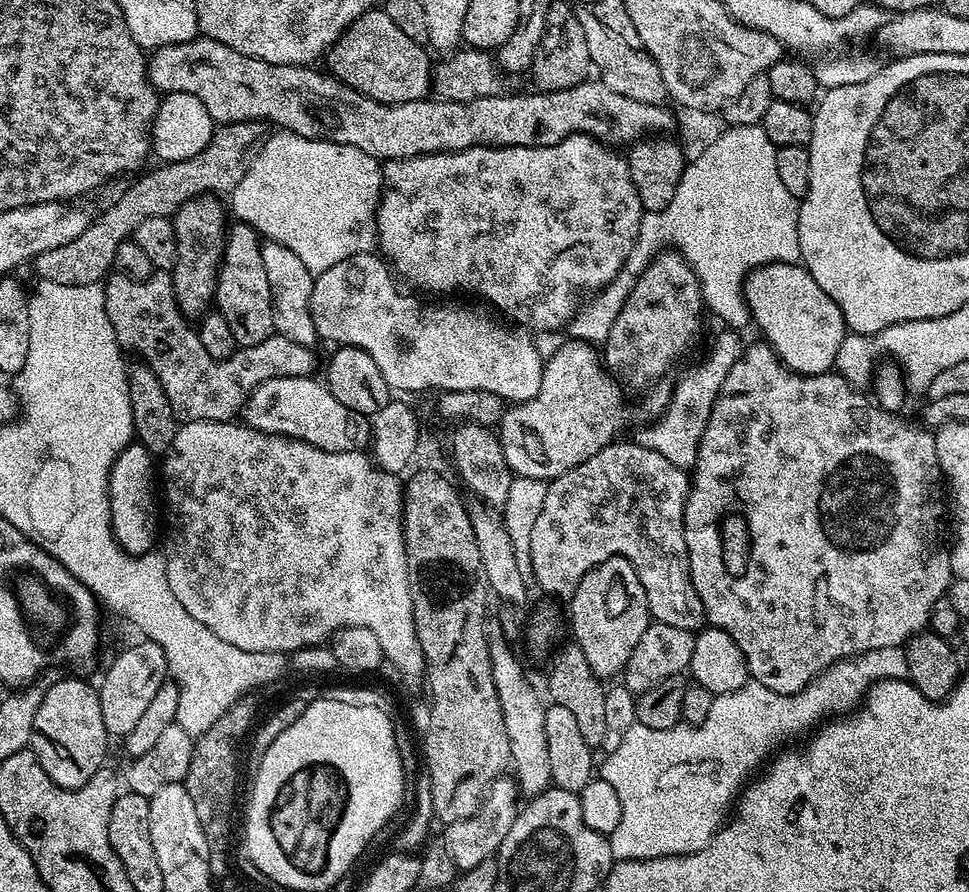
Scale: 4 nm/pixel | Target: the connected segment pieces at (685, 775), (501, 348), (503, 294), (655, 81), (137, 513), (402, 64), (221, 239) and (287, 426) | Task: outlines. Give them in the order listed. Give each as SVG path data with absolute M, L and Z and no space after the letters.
M903 647L879 648L839 660L837 664L825 668L801 692L794 694L778 694L755 682L744 684L733 693L715 697L710 706L710 714L706 714L706 722L699 726L683 722L675 724L670 730L650 730L650 726L641 724L630 726L618 750L603 757L602 778L614 786L622 806L621 821L610 835L613 857L617 861L649 860L659 856L688 856L691 852L702 850L729 819L728 811L731 810L740 787L747 782L748 775L752 771L755 773L779 744L786 743L791 736L811 733L821 722L837 714L851 713L865 699L868 689L878 681L902 680L907 675Z
M360 252L313 279L310 310L316 335L341 347L360 348L370 354L386 378L389 389L418 392L430 387L439 391L472 390L498 394L513 404L533 400L538 394L544 373L541 355L531 333L500 323L478 308L468 306L434 306L422 304L412 296L400 294L389 265L374 252Z
M587 134L568 136L554 146L467 148L461 152L431 152L409 160L390 160L383 165L382 180L386 187L382 192L382 203L376 209L376 238L383 259L390 262L397 277L405 276L414 287L425 288L428 292L452 292L456 284L461 284L477 292L482 299L489 300L498 311L505 312L509 321L532 330L537 328L540 332L558 327L567 318L579 292L599 293L612 283L613 278L625 271L627 264L624 263L628 255L633 255L645 214L638 190L630 178L627 159L621 153L619 156L609 145Z
M591 10L577 11L576 17L578 22L582 22L582 31L586 33L586 47L590 49L592 68L599 83L610 86L610 90L626 98L634 98L636 102L664 104L669 99L666 86L662 82L662 70L658 70L647 52L629 46L627 42L622 42L617 36L610 34L610 30L606 30L606 26L602 26L598 18L594 18Z
M133 442L123 448L120 457L114 462L112 473L108 479L108 501L112 515L112 535L116 543L129 554L143 554L153 551L152 539L156 536L156 496L158 500L158 476L152 473L154 457L138 442Z
M383 10L362 14L327 53L327 71L343 84L383 104L405 104L429 95L434 75L433 61L428 61L427 47L414 38L406 38Z
M212 194L195 196L177 208L171 217L176 231L176 259L170 265L172 289L180 313L189 318L209 315L216 299L216 283L224 262L229 230L229 225L224 224L226 204L220 200L223 199Z
M291 376L274 378L264 382L249 394L244 403L242 420L255 432L266 436L287 436L301 444L331 452L355 452L364 450L370 444L369 417L342 406L334 394L330 394L327 383L316 381L312 376Z

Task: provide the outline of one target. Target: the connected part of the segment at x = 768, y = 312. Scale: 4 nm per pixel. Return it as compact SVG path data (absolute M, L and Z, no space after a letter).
M763 264L761 268L755 268L749 272L748 279L744 281L744 301L748 304L748 310L754 324L760 327L763 339L776 351L776 357L787 366L791 372L801 372L803 376L813 376L815 373L825 371L824 364L833 359L837 348L843 342L846 335L846 325L842 310L814 282L814 278L808 273L808 269L795 264Z

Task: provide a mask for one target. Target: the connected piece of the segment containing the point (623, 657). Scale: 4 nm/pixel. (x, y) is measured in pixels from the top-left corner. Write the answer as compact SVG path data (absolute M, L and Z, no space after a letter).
M615 556L608 558L594 570L590 570L578 582L570 597L572 603L572 636L571 639L580 645L582 654L586 654L586 663L590 670L601 678L619 677L628 664L638 638L646 634L650 623L648 595L626 558Z

